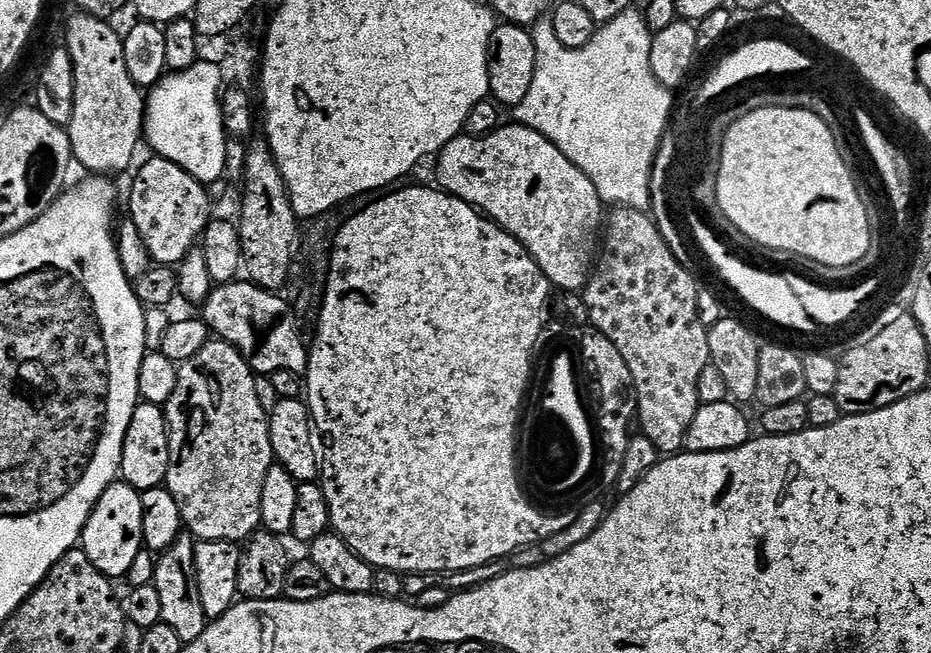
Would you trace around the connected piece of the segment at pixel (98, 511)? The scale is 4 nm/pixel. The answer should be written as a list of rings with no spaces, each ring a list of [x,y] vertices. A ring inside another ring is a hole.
[[[114,482],[98,498],[94,510],[84,527],[82,550],[94,566],[109,578],[127,577],[135,558],[144,548],[142,534],[142,495],[129,484]]]

